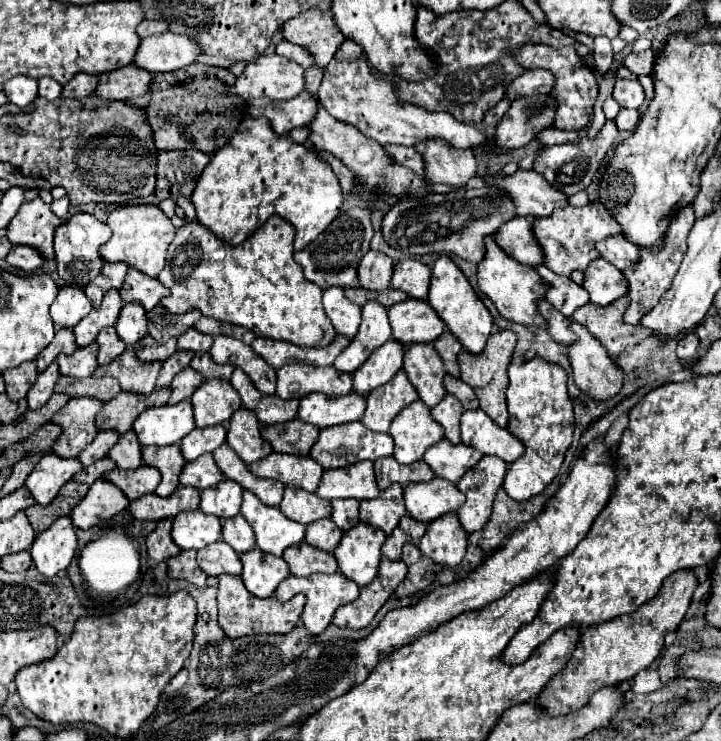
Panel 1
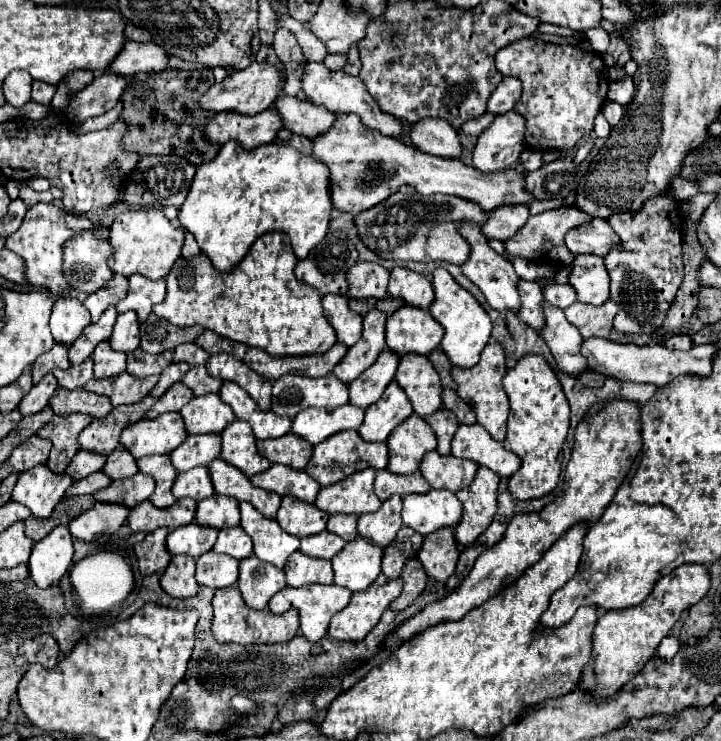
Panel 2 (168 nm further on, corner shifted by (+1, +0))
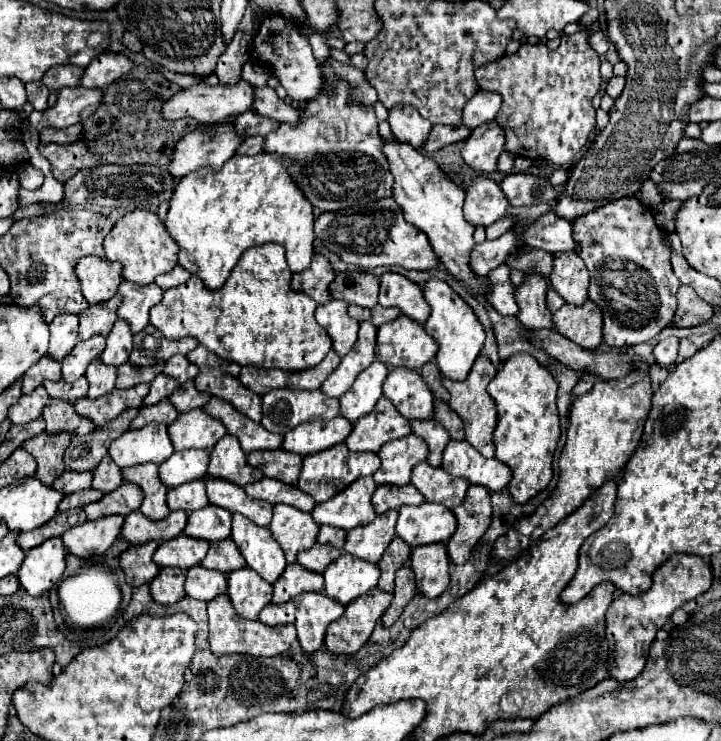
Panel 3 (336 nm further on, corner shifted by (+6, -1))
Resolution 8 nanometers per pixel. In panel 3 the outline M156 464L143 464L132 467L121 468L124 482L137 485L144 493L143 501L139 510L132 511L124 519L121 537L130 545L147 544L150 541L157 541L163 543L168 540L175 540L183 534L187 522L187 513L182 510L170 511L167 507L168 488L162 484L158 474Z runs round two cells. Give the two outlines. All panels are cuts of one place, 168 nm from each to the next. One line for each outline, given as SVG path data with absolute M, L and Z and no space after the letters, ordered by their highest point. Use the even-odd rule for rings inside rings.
M143 464L121 468L124 482L137 485L144 493L143 501L139 508L148 520L161 521L171 513L167 507L168 488L162 484L156 464Z
M139 510L132 511L124 519L121 537L130 545L142 545L150 541L163 543L183 534L186 522L187 513L182 510L172 511L161 521L148 520Z

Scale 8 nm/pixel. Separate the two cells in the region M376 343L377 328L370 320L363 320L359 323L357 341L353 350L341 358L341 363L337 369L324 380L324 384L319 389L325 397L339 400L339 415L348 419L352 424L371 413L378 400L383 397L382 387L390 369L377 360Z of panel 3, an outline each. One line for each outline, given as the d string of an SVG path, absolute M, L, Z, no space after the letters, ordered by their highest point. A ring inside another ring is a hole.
M370 320L362 321L359 323L359 331L357 335L357 341L353 350L348 352L347 356L341 358L341 363L338 365L331 375L324 380L324 384L321 385L319 391L324 393L325 397L335 398L339 400L343 393L346 393L350 387L354 384L356 376L361 371L368 368L373 361L376 361L376 343L377 343L377 328L370 322Z
M376 360L361 371L352 387L339 397L339 415L354 424L371 413L378 400L383 397L382 387L389 370L387 365Z

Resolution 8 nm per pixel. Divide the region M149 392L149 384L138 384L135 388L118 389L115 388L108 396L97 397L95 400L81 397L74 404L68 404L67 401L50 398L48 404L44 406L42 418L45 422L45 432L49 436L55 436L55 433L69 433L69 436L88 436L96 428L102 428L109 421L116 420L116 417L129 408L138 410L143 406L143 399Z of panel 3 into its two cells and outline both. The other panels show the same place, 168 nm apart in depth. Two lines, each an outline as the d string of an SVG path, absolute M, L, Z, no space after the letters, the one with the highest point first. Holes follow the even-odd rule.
M138 384L130 389L115 388L108 396L97 397L95 400L81 397L74 402L73 412L92 421L96 428L102 428L109 421L116 420L126 409L140 410L148 392L149 384Z
M56 398L48 400L41 416L44 418L45 432L49 436L62 432L69 433L69 436L88 436L96 429L92 421L85 420L85 417L77 416L73 412L73 404Z

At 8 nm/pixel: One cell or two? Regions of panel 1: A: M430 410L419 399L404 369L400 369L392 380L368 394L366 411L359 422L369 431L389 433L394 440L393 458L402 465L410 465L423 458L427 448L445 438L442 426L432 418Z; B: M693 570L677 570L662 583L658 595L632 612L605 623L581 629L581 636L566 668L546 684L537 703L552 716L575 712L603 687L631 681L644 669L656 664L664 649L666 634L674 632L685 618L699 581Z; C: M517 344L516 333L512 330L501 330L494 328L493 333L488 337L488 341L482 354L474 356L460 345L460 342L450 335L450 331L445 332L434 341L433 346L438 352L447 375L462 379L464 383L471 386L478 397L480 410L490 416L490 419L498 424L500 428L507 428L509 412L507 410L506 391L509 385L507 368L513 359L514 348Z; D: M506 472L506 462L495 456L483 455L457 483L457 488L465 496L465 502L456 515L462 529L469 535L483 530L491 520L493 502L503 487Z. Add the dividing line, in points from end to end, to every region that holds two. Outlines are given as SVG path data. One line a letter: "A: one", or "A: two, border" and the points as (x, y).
A: two, border (418, 399), (406, 405), (391, 420), (389, 432)
B: one
C: two, border (463, 349), (456, 357), (460, 378)
D: one

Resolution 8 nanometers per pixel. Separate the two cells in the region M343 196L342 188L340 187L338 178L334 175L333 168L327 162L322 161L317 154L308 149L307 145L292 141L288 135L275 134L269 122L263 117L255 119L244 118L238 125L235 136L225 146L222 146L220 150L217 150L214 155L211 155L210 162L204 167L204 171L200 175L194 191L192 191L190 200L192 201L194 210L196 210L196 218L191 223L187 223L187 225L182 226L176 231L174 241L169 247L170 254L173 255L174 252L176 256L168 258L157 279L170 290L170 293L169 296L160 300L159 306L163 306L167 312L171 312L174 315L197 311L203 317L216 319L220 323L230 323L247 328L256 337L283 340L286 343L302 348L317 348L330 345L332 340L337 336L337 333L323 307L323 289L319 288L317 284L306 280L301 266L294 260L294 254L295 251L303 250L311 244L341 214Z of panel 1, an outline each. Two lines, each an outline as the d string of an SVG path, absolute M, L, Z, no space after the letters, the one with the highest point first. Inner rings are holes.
M263 117L243 119L235 136L211 155L211 160L192 191L190 200L196 210L195 220L215 234L221 242L240 246L270 216L279 216L295 228L295 251L303 250L341 214L343 191L330 164L322 161L307 145L294 142L288 135L278 135Z
M270 216L240 246L221 242L194 219L176 231L169 247L170 254L174 252L176 256L168 258L157 279L170 293L160 300L159 306L174 315L197 311L203 317L216 319L220 323L247 328L256 337L283 340L302 348L326 347L337 336L336 329L323 307L323 289L306 280L301 266L294 260L294 242L294 226L279 216Z

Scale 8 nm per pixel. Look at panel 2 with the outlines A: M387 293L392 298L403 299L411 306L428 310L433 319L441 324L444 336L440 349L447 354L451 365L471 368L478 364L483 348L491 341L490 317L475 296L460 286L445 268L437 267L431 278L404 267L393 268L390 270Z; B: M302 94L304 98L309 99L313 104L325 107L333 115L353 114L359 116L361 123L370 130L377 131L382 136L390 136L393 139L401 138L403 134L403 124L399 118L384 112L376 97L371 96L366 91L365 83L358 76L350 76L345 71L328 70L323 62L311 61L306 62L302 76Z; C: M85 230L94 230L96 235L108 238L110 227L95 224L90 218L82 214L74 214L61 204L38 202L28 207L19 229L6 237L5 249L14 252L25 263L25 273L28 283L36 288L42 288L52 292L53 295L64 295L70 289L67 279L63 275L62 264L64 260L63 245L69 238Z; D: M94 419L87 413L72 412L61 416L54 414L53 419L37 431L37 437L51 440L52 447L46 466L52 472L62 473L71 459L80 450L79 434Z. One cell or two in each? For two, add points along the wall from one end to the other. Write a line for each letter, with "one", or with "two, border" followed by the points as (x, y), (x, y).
A: two, border (431, 278), (433, 298), (428, 309)
B: one
C: one
D: one

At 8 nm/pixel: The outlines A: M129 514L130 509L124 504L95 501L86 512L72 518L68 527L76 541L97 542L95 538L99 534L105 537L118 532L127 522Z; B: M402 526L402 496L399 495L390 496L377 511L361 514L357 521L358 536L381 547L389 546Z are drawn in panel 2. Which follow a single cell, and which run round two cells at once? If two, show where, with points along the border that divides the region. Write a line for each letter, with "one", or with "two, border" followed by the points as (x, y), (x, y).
A: one
B: one

